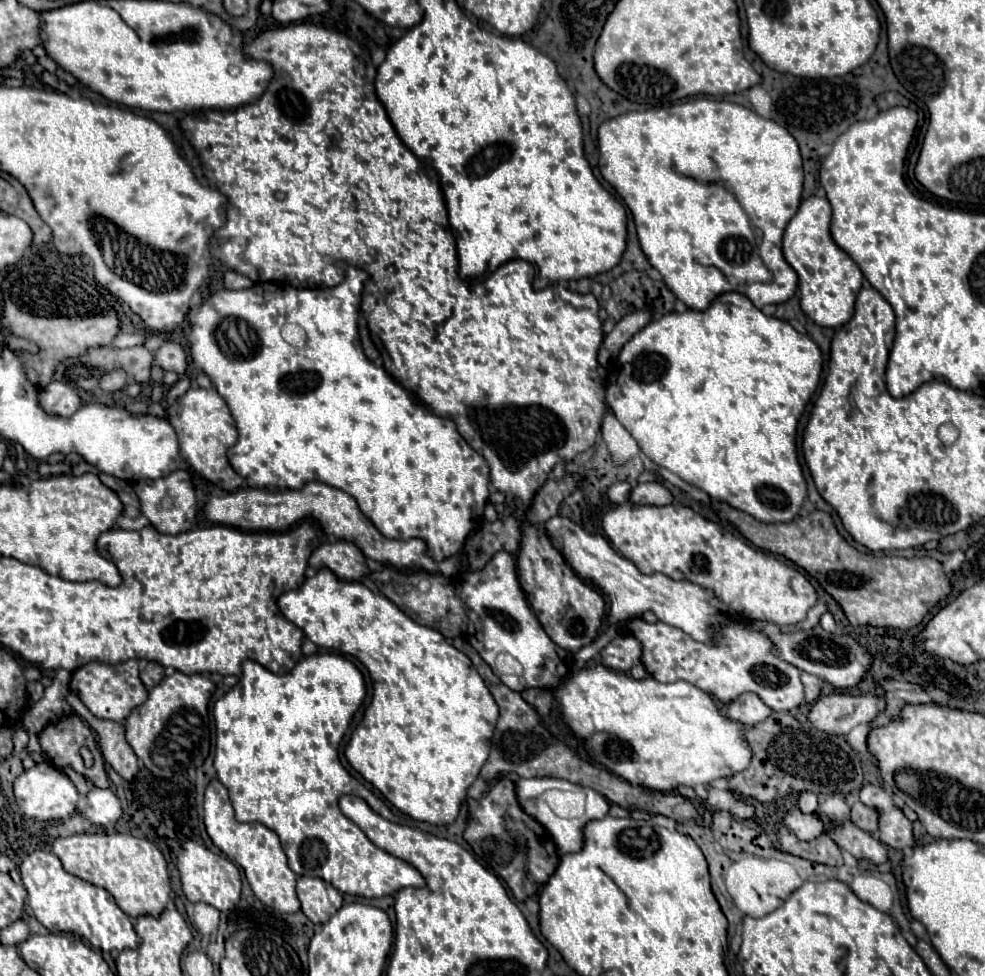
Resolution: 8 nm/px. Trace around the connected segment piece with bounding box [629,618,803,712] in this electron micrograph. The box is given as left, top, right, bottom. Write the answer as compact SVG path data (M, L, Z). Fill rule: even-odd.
M641 618L631 622L629 632L643 644L643 664L647 672L659 682L685 680L703 692L711 694L723 704L733 702L743 692L755 692L771 710L793 710L803 702L803 684L799 670L785 660L773 656L771 640L759 632L727 624L717 644L709 646L695 642L691 636L669 624L649 624Z

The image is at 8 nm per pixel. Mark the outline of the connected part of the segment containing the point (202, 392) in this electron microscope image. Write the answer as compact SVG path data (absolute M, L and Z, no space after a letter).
M215 388L187 390L185 396L181 396L177 402L173 402L167 408L167 420L173 424L173 428L179 436L181 456L203 478L207 478L213 484L221 484L221 488L227 492L235 492L245 484L245 480L231 468L231 464L227 460L227 450L237 442L237 428L235 428L235 420L225 404L225 400L219 396L219 392Z

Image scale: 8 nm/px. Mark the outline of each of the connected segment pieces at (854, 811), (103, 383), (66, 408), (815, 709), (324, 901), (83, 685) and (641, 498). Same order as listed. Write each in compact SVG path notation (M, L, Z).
M855 802L851 808L851 820L861 830L867 830L871 834L877 834L879 830L879 812L871 806L865 806L861 802Z
M111 370L111 372L103 374L101 380L99 380L99 386L101 386L105 392L121 390L125 384L127 384L127 372L125 372L125 370Z
M51 382L47 388L39 392L39 402L47 414L71 416L81 408L81 398L77 390L67 386L65 382Z
M829 694L809 708L809 722L827 734L849 734L859 724L869 724L883 710L877 696Z
M301 876L297 880L301 910L313 924L325 924L343 905L343 896L321 878Z
M125 660L119 664L103 664L103 662L89 662L87 666L81 666L79 670L73 672L71 676L71 690L81 698L81 702L97 716L103 720L115 720L115 722L123 722L127 718L127 714L135 708L141 706L147 700L147 690L143 686L143 682L139 680L139 662L137 660Z
M643 482L637 484L629 496L633 504L649 504L649 506L667 506L673 502L673 494L659 482Z

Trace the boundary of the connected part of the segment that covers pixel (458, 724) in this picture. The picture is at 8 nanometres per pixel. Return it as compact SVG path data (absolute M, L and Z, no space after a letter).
M321 568L313 578L305 580L305 584L301 584L297 590L291 590L291 592L285 592L281 598L279 598L279 608L283 612L283 616L287 620L291 620L295 626L299 626L305 636L315 642L317 646L321 648L327 648L327 650L337 650L343 654L349 654L349 656L355 656L359 660L361 656L361 664L369 670L373 670L375 666L375 674L371 674L371 680L373 680L373 700L371 700L371 706L367 708L365 716L363 716L363 722L355 728L351 740L349 740L349 746L345 750L345 756L349 760L349 764L367 780L371 782L393 806L397 806L401 812L409 814L411 818L419 820L419 822L429 822L429 824L453 824L457 814L459 814L459 808L463 804L463 800L467 798L467 788L477 780L479 776L479 770L483 768L487 756L489 756L489 750L491 750L491 738L493 738L493 730L495 730L495 722L499 718L499 708L491 696L491 692L487 690L483 678L477 674L477 670L473 668L471 660L459 652L457 648L453 648L451 644L447 644L447 640L433 628L427 628L427 626L421 626L401 611L393 602L389 602L387 598L371 592L365 584L359 584L359 582L341 582L331 570L327 568Z

